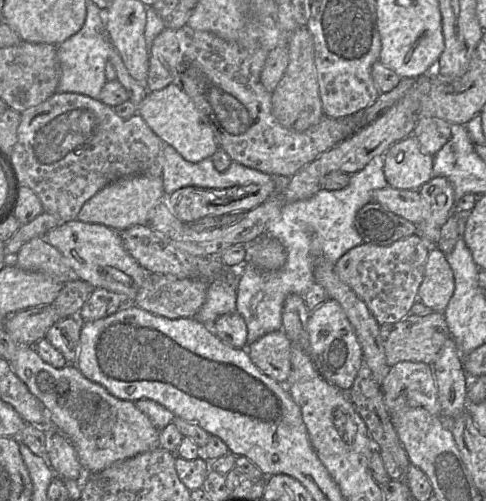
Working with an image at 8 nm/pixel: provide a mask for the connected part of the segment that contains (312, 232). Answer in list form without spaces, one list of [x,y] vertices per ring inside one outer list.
[[[378,155],[363,169],[352,174],[344,189],[321,189],[308,199],[281,206],[279,215],[269,222],[265,236],[277,239],[284,246],[287,253],[284,266],[276,271],[265,271],[251,263],[244,263],[239,268],[236,311],[247,325],[247,346],[268,333],[281,330],[286,297],[290,294],[304,296],[316,283],[312,270],[314,255],[323,255],[336,263],[348,250],[364,242],[355,228],[356,213],[372,201],[374,190],[386,186],[384,158]]]

